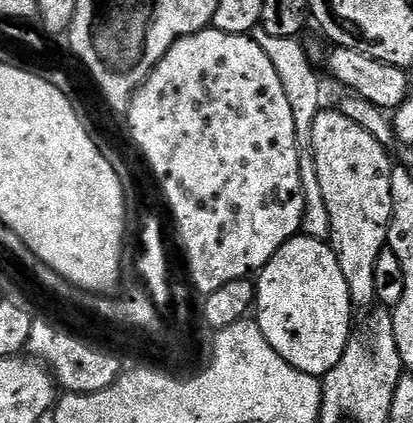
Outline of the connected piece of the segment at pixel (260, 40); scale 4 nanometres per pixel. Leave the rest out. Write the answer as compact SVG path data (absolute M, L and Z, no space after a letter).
M261 27L253 29L248 35L268 55L272 67L276 67L276 75L280 75L280 83L284 83L284 95L288 95L288 104L292 107L292 119L296 119L296 147L300 155L300 179L304 187L304 219L301 232L317 241L329 242L330 220L328 206L324 204L324 194L320 192L320 179L316 175L316 163L312 155L312 123L316 115L323 112L322 85L318 82L318 73L306 55L306 49L298 37L272 35Z

